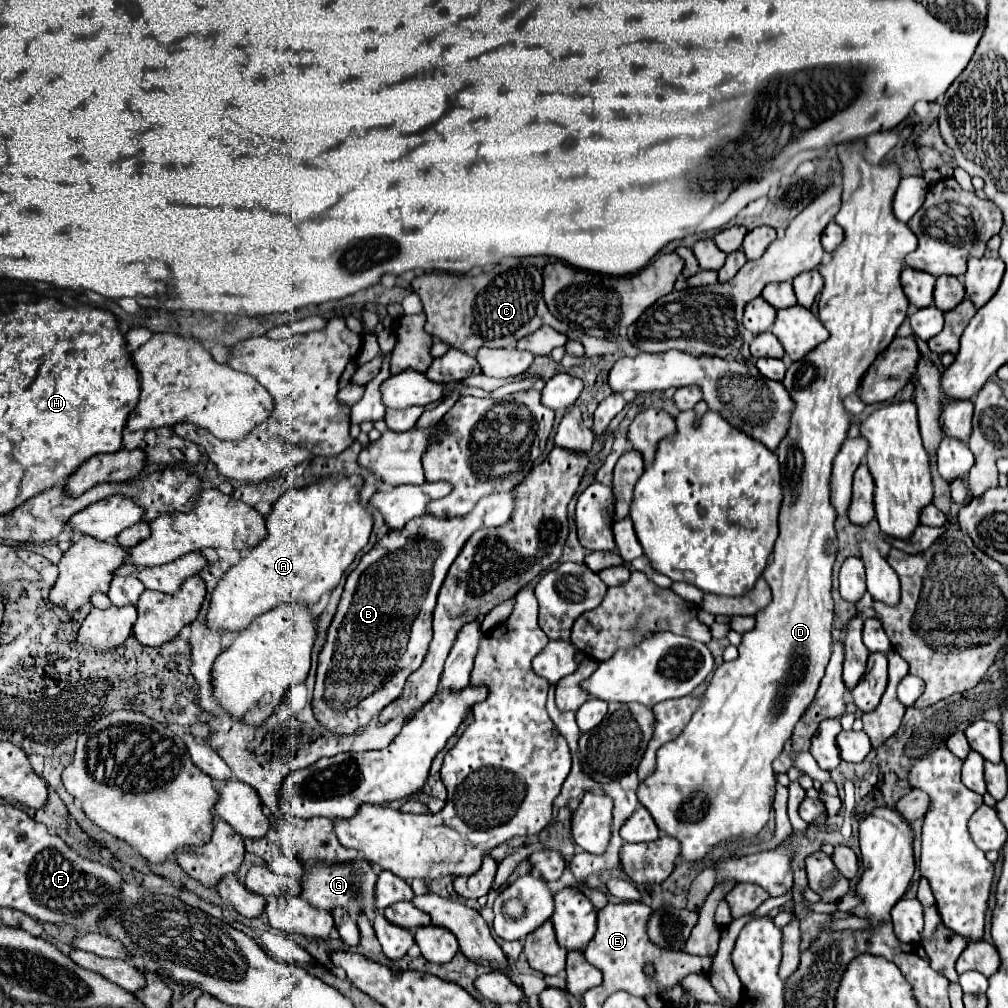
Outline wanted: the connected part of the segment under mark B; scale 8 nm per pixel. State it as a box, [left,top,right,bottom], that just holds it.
[312,492,512,736]

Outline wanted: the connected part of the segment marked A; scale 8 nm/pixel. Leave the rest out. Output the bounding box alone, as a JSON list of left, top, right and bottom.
[206,476,372,632]

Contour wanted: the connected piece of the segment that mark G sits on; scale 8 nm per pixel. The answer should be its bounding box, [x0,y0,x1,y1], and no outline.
[300,858,382,922]

